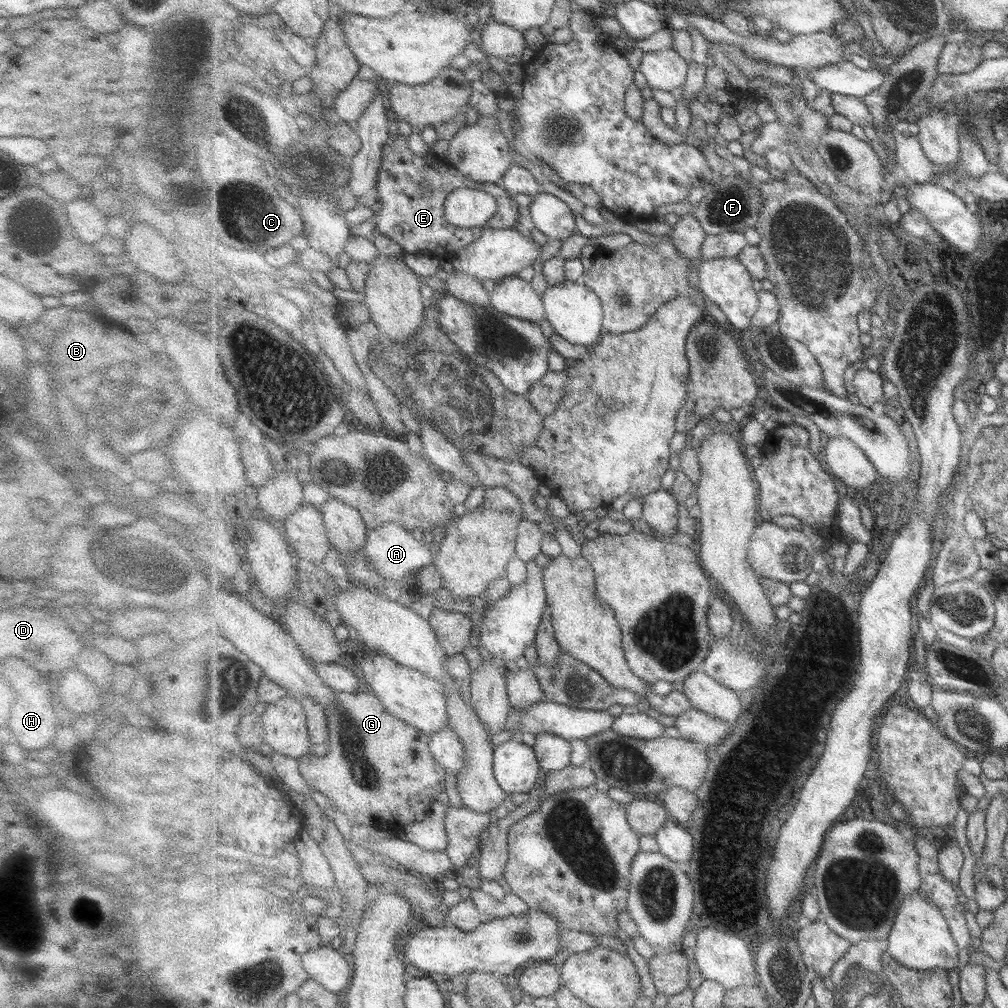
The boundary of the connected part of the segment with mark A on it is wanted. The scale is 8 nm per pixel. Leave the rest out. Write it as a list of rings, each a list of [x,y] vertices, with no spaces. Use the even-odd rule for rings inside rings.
[[[387,523],[374,529],[369,529],[367,544],[362,553],[367,556],[371,566],[383,577],[400,579],[419,574],[433,561],[433,552],[429,545],[420,540],[418,534],[413,534],[397,523]]]

